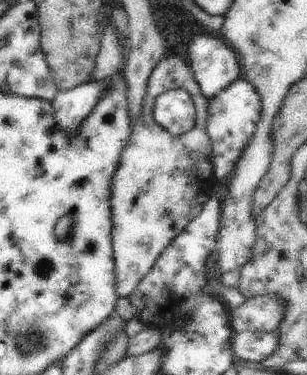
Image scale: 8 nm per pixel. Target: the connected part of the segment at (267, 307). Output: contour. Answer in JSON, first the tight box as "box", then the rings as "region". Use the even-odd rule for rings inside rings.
{"box":[230,296,286,335],"region":[[[255,296],[245,301],[241,307],[230,311],[230,324],[234,335],[241,332],[272,332],[286,316],[286,305],[280,297]]]}

